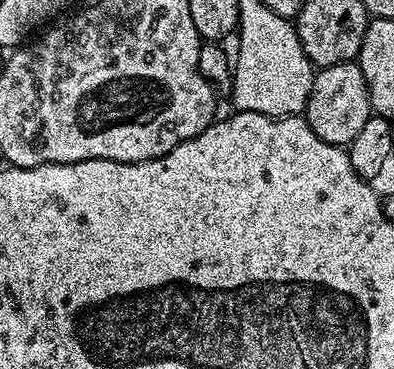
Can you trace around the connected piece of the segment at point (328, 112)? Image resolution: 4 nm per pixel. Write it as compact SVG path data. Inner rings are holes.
M358 62L338 63L315 71L315 80L307 98L305 118L313 133L321 137L321 141L335 147L351 144L372 114L371 98Z

